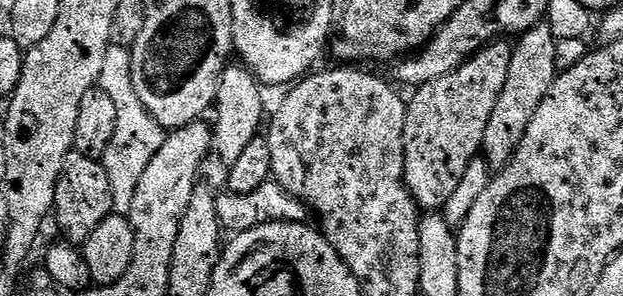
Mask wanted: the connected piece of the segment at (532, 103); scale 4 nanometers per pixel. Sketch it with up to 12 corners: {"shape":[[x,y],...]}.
{"shape":[[548,24],[516,39],[483,154],[508,166],[559,73]]}

